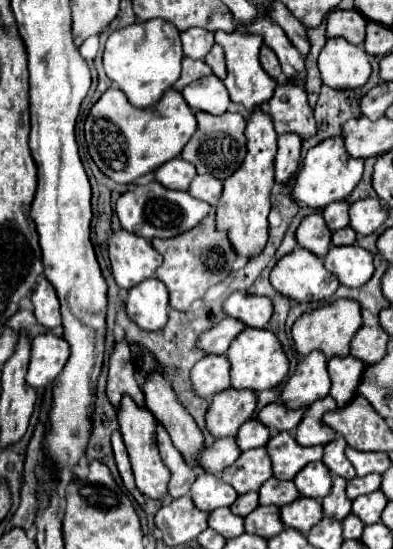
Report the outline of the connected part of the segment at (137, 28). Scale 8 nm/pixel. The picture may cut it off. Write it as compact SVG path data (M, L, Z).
M154 18L146 22L134 22L110 34L104 50L104 70L136 108L148 108L156 104L178 80L182 58L180 32L176 26L168 20Z

